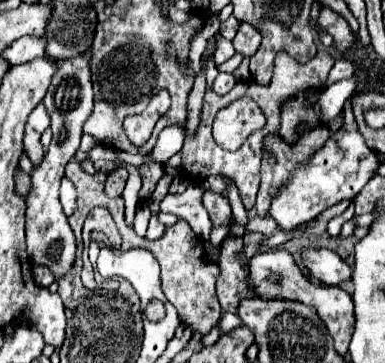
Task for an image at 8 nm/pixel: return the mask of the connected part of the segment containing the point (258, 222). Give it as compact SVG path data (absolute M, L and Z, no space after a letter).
M254 217L249 220L248 224L245 227L245 234L244 234L244 241L246 236L249 233L256 233L256 232L274 232L278 233L281 232L281 229L278 229L276 222L273 219L266 218L262 219L260 217Z

